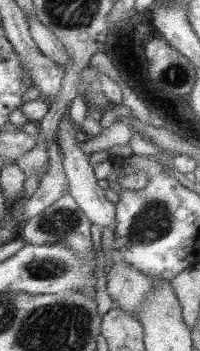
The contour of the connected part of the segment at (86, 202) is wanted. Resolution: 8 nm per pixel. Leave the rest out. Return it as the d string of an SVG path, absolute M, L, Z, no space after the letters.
M70 106L64 108L64 114L58 122L58 135L57 144L60 151L63 154L63 169L66 173L69 182L69 194L74 197L74 200L78 203L80 210L84 211L84 214L88 216L91 224L98 224L101 228L110 228L114 230L116 228L116 206L112 202L106 199L104 189L98 184L98 179L94 177L93 167L90 165L89 156L84 155L81 152L80 144L76 142L76 131L74 124L72 124L72 118L70 115Z

